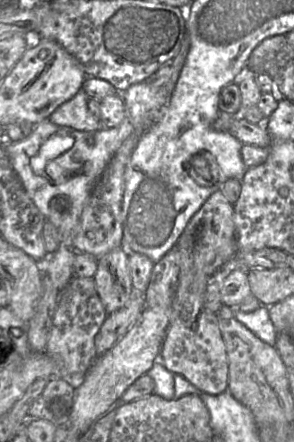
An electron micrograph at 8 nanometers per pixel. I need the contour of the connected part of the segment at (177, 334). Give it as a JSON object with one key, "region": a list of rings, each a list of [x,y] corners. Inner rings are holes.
{"region":[[[222,189],[214,192],[194,215],[176,243],[176,248],[180,256],[180,270],[170,307],[170,324],[162,343],[160,359],[167,370],[183,376],[200,391],[218,395],[228,390],[228,357],[221,333],[219,316],[206,310],[205,295],[214,274],[238,252],[234,204],[227,200]]]}

